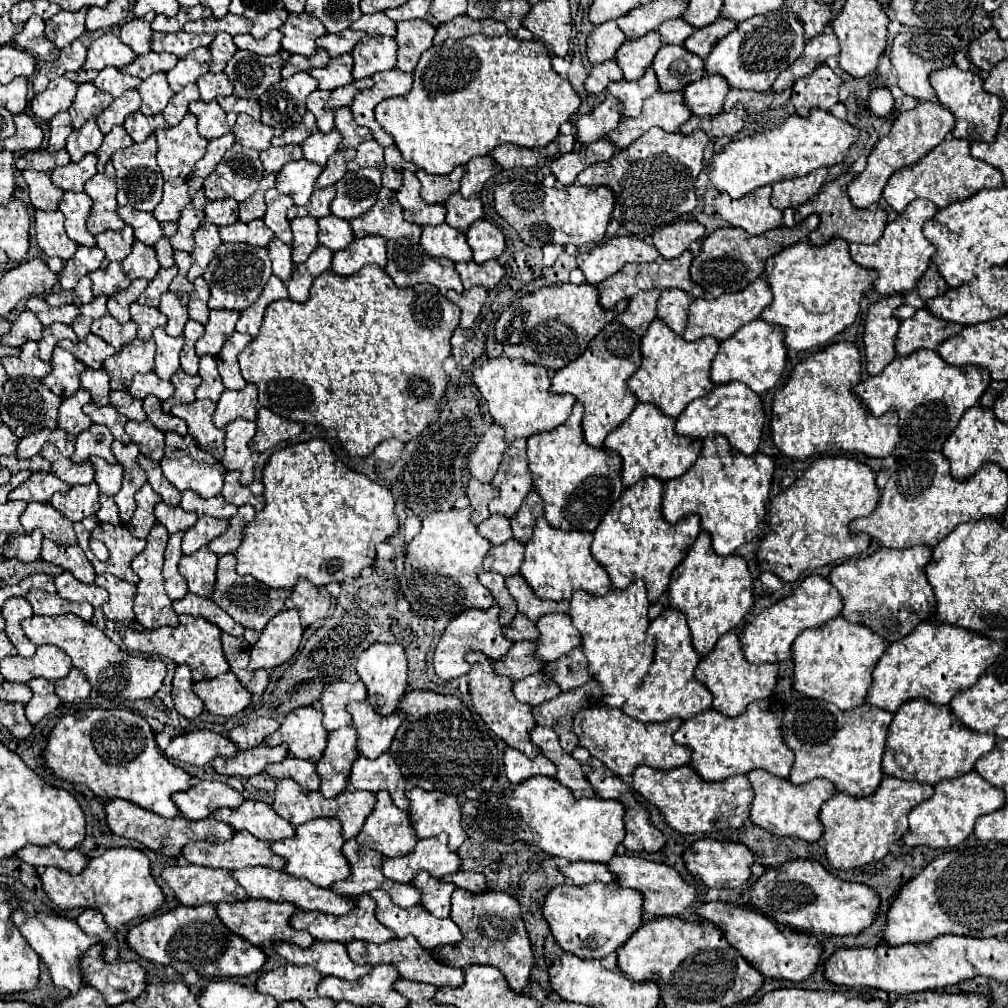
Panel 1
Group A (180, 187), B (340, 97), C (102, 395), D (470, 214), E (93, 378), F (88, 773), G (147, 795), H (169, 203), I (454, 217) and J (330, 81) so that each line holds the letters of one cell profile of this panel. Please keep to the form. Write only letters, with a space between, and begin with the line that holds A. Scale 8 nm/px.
A H
B
C E
D I
F G
J

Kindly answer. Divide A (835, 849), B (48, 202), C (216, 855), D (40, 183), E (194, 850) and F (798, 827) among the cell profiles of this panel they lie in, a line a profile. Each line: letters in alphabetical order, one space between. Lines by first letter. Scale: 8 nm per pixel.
A
B D
C E
F

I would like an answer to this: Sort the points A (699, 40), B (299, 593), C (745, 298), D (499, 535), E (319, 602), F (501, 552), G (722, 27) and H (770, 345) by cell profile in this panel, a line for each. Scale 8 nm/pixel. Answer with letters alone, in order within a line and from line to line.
A G
B E
C
D
F
H

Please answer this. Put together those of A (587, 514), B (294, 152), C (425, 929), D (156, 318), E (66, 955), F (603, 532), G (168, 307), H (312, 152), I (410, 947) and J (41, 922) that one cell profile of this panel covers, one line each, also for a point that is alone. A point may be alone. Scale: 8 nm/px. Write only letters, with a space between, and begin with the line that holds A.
A
B
C
D
E J
F
G
H
I

